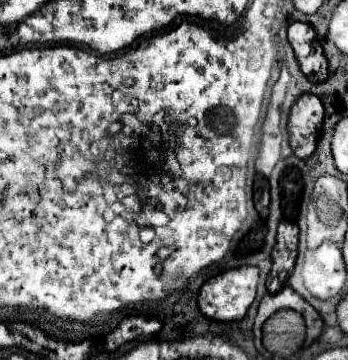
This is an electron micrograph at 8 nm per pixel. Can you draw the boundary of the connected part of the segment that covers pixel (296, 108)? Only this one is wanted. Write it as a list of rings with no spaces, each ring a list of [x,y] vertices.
[[[300,95],[298,101],[290,109],[288,117],[288,133],[290,147],[300,157],[306,159],[314,153],[320,129],[324,121],[324,107],[316,95]]]

